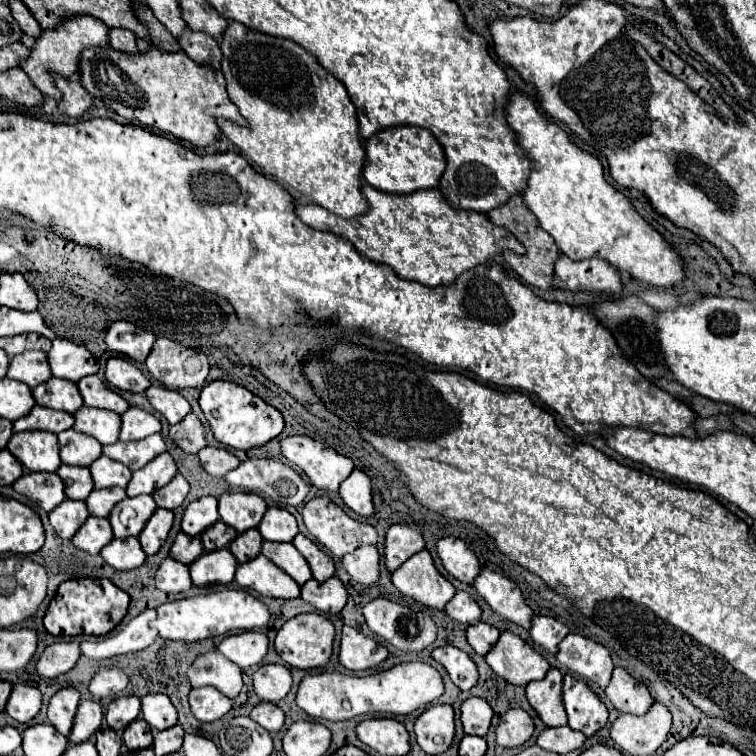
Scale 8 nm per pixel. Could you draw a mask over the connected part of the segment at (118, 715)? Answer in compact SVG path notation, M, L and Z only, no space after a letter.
M118 697L108 705L106 723L116 733L122 733L124 727L138 717L138 711L140 711L140 699L138 697Z

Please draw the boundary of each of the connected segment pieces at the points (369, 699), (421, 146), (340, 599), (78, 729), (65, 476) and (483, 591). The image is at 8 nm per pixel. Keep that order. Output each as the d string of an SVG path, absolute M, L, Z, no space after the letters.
M400 663L392 669L378 671L366 677L352 677L342 673L308 673L298 685L296 703L310 717L326 721L346 721L360 715L408 715L428 703L434 703L444 693L440 673L422 663Z
M390 127L370 137L364 143L366 149L366 165L362 177L384 193L414 193L420 189L436 189L440 177L446 169L446 155L442 145L434 139L428 129L422 127Z
M332 577L330 581L318 583L316 579L310 579L302 585L302 595L306 603L314 605L318 611L330 615L330 613L340 613L342 607L346 605L348 593L346 587L338 577Z
M80 701L80 707L76 711L74 727L70 731L70 741L72 743L82 743L88 741L94 731L102 725L102 707L98 701Z
M60 465L60 469L56 473L64 481L64 493L68 499L85 500L90 495L90 491L94 489L88 467Z
M482 569L472 585L494 613L524 629L530 629L532 609L526 605L520 589L510 579L502 577L500 573Z

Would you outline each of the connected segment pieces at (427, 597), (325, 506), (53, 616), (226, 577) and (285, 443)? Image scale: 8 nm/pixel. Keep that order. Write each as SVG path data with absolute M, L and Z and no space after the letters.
M426 549L412 555L402 567L398 567L392 573L392 583L402 595L432 609L444 609L456 593L454 585L436 571Z
M316 497L316 499L308 501L302 509L302 519L304 519L304 525L310 531L310 535L314 535L316 541L320 541L334 557L344 557L362 545L376 543L376 539L378 539L378 533L372 525L354 521L338 505L334 505L328 497Z
M70 579L60 583L54 599L50 601L44 627L50 635L106 635L126 615L130 597L118 589L110 579Z
M218 549L210 553L202 553L192 565L190 575L196 587L204 587L210 583L230 583L236 573L236 559L228 549Z
M306 435L286 437L280 441L280 445L282 455L322 491L338 491L340 483L354 469L354 463L348 457Z

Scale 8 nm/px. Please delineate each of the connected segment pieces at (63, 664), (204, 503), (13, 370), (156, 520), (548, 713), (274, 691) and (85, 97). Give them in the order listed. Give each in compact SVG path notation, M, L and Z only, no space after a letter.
M76 641L54 643L42 651L36 663L36 671L38 675L52 679L52 677L68 673L76 665L78 657L80 657L80 645Z
M202 497L198 501L192 501L182 517L182 531L186 535L200 535L206 527L214 525L218 521L218 499L216 497Z
M24 351L12 357L8 367L8 377L26 383L34 389L40 383L46 383L52 377L52 371L46 363L46 353L42 351Z
M156 509L154 515L150 517L150 521L146 523L146 527L142 529L142 533L138 535L140 543L142 543L142 549L146 555L154 555L160 545L166 541L168 537L168 531L172 527L172 511L168 509Z
M550 669L542 681L532 681L526 687L526 697L546 727L566 725L566 711L562 703L562 673Z
M262 665L254 671L254 693L262 701L278 703L286 697L292 685L292 675L284 665Z
M78 75L64 79L64 77L56 77L56 85L62 91L62 101L58 103L60 111L66 113L68 117L82 117L84 113L88 113L88 109L94 105L92 97L86 93L86 89L82 87Z

